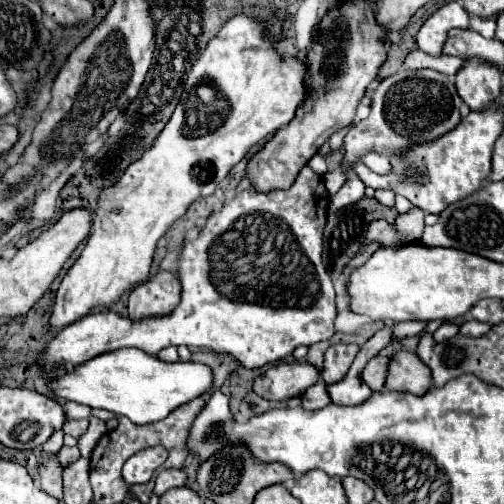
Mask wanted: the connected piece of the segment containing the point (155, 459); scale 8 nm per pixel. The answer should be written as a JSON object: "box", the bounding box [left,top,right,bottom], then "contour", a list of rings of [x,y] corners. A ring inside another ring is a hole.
{"box":[124,445,168,485],"contour":[[[158,445],[158,447],[148,447],[138,453],[134,453],[126,463],[124,463],[124,481],[126,485],[136,485],[136,483],[148,483],[154,471],[166,461],[168,451]]]}

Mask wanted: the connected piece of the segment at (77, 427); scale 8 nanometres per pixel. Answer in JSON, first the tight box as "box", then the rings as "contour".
{"box":[62,419,88,437],"contour":[[[74,419],[74,421],[66,421],[66,425],[62,427],[62,431],[64,433],[68,433],[68,435],[72,435],[72,437],[82,437],[84,433],[86,433],[86,429],[88,429],[88,419]]]}

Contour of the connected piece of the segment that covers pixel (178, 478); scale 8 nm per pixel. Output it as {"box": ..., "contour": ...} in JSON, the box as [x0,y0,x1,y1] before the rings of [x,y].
{"box":[154,469,186,495],"contour":[[[164,469],[156,477],[154,493],[162,495],[172,487],[184,487],[184,485],[186,485],[186,473],[182,469]]]}

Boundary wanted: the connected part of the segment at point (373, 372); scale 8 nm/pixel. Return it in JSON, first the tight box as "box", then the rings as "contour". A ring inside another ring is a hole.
{"box":[362,355,390,391],"contour":[[[376,355],[372,357],[364,371],[362,371],[362,381],[372,389],[372,391],[382,391],[384,389],[384,381],[386,381],[386,363],[390,359],[388,357],[382,357],[382,355]]]}

